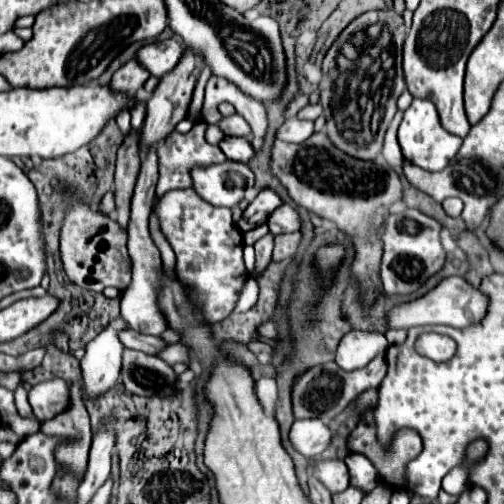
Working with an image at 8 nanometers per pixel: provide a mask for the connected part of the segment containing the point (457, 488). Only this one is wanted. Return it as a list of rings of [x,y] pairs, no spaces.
[[[466,466],[454,468],[454,470],[448,472],[442,480],[443,490],[455,496],[459,496],[468,486],[468,468],[466,468]]]

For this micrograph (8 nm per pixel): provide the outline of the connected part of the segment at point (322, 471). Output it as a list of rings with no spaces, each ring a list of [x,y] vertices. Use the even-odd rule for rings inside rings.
[[[318,460],[314,466],[314,476],[330,490],[331,494],[347,489],[350,484],[348,468],[342,460]]]

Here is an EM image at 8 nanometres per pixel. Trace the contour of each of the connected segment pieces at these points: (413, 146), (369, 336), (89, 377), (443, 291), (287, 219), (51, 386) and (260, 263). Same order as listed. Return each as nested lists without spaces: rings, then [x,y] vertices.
[[[414,98],[412,106],[404,112],[404,120],[402,120],[400,130],[398,130],[398,142],[402,146],[404,158],[408,162],[424,168],[424,170],[444,168],[456,156],[456,152],[462,146],[460,136],[454,136],[442,128],[436,106],[430,100],[420,100],[420,98]]]
[[[350,330],[338,346],[336,364],[344,370],[358,370],[368,364],[370,358],[382,354],[388,348],[388,342],[382,332],[368,330]]]
[[[118,318],[86,346],[86,354],[80,360],[80,370],[84,390],[90,398],[98,398],[118,384],[124,352],[118,332],[124,328],[126,322]]]
[[[448,276],[448,278],[440,280],[440,284],[434,286],[430,292],[426,292],[424,296],[394,306],[386,316],[386,326],[390,330],[426,326],[426,324],[448,324],[454,328],[464,328],[464,326],[470,326],[484,318],[486,304],[488,304],[488,298],[482,292],[478,292],[476,288],[472,288],[464,278]]]
[[[282,204],[270,214],[268,226],[270,226],[270,232],[274,236],[276,234],[286,234],[286,232],[296,232],[296,230],[300,230],[300,218],[298,218],[298,214],[292,206]]]
[[[60,378],[36,384],[28,392],[28,402],[32,406],[32,412],[40,422],[60,414],[68,406],[68,400],[70,400],[68,384]]]
[[[266,234],[264,238],[260,238],[254,248],[256,248],[256,268],[254,268],[254,274],[252,276],[258,276],[272,260],[272,246],[274,246],[274,236],[272,234]]]

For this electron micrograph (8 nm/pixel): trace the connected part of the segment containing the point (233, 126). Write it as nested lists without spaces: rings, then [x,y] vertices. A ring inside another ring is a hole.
[[[226,116],[218,122],[218,128],[226,134],[226,136],[248,136],[250,134],[250,126],[242,116]]]

